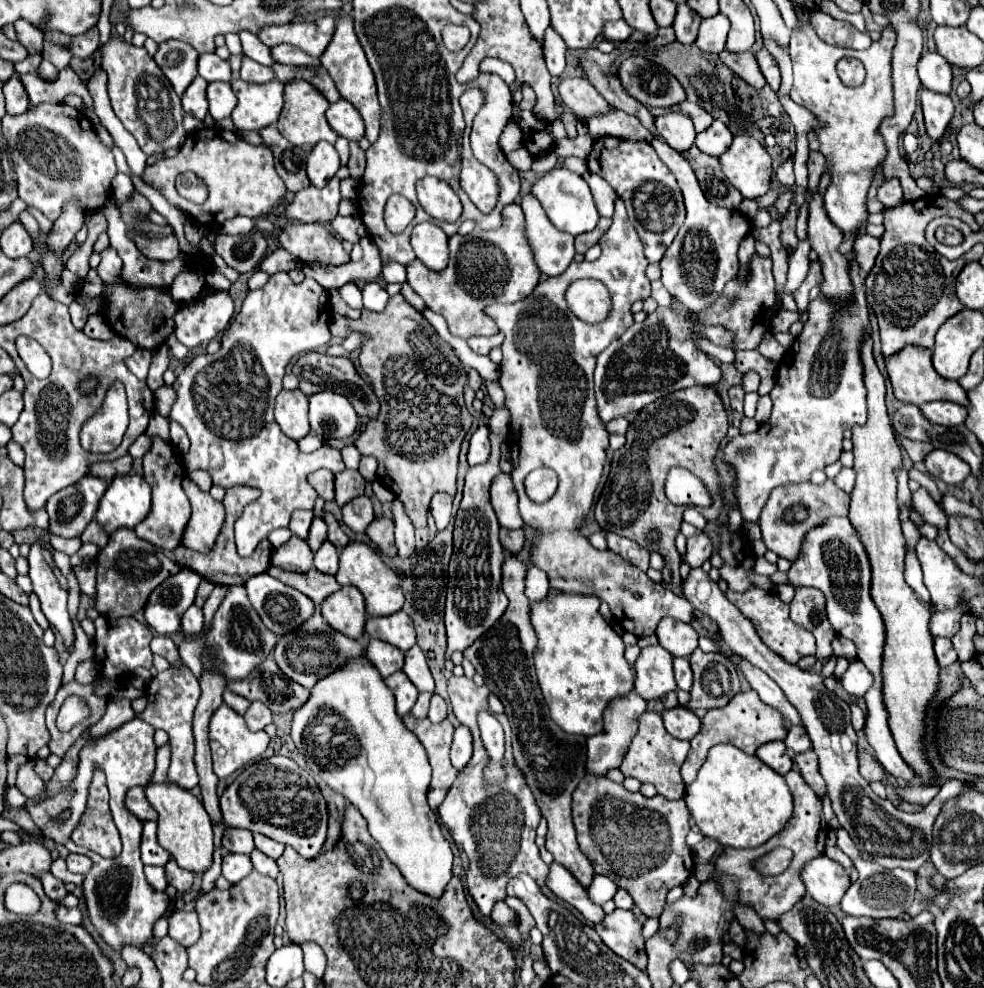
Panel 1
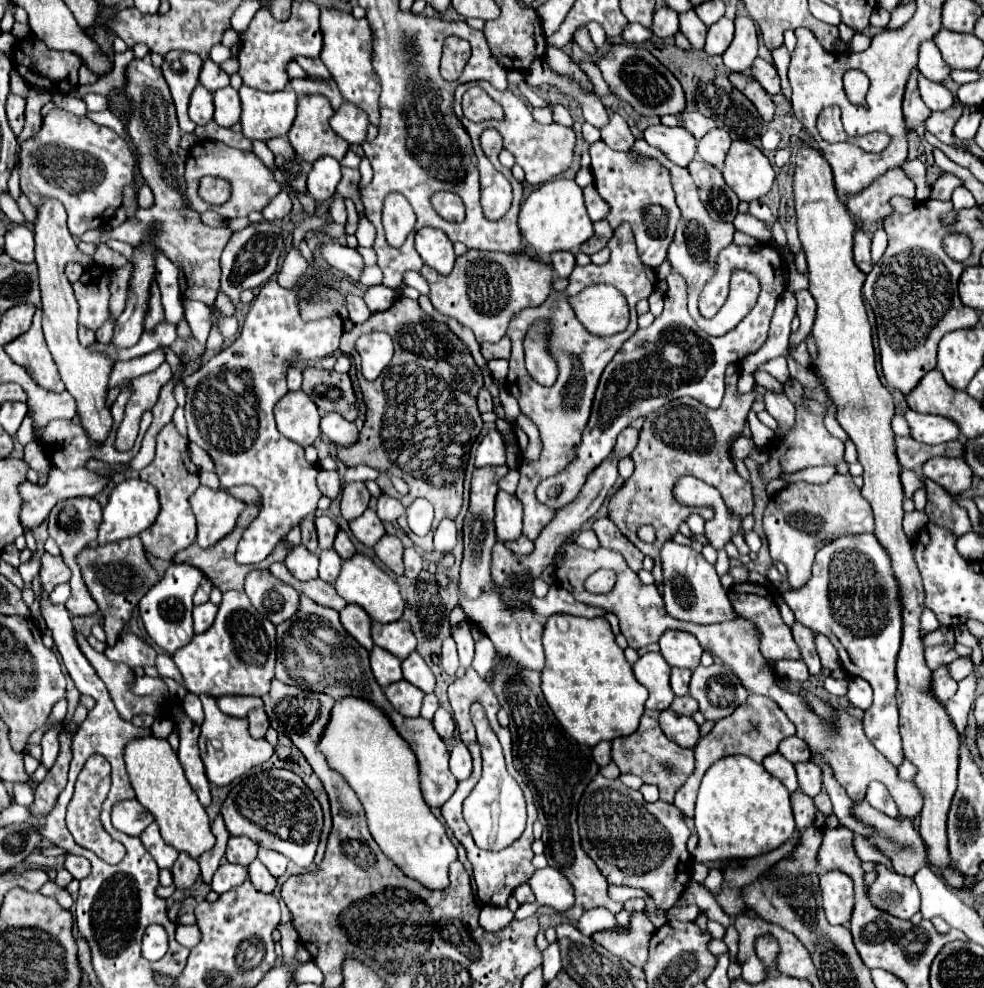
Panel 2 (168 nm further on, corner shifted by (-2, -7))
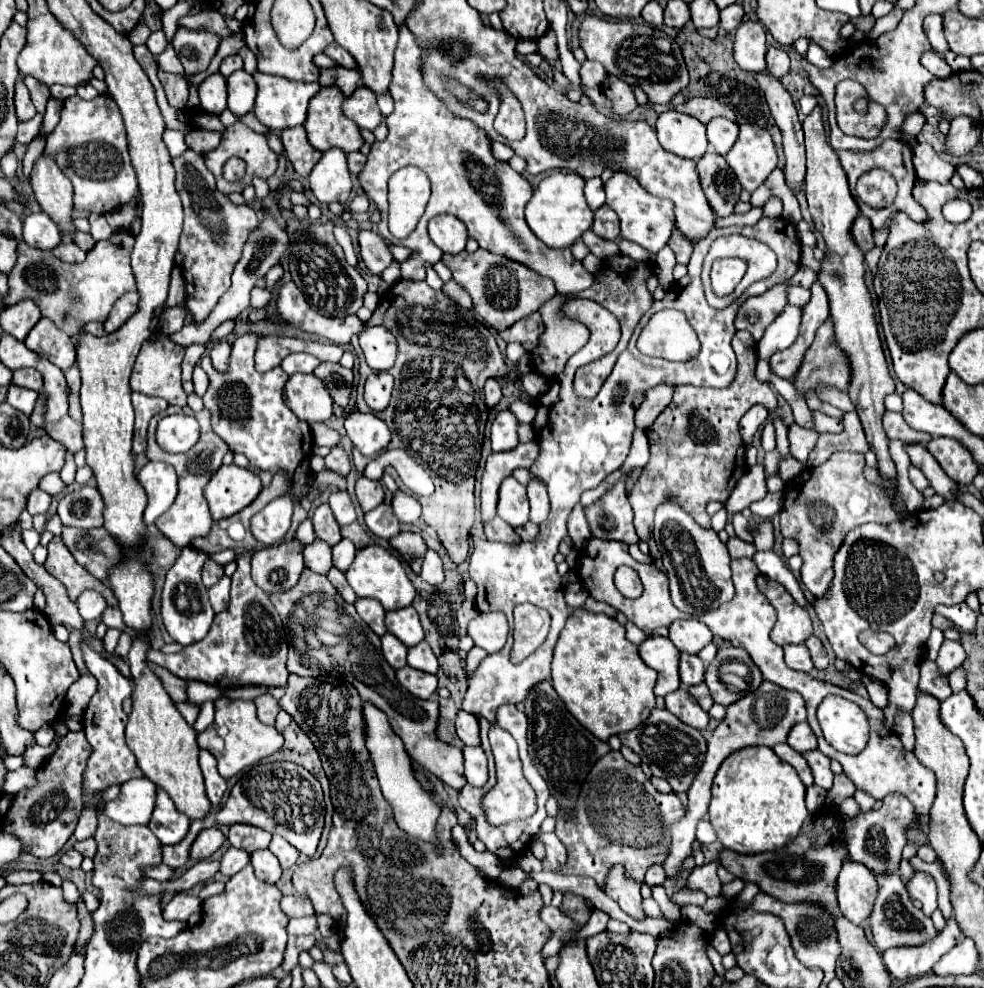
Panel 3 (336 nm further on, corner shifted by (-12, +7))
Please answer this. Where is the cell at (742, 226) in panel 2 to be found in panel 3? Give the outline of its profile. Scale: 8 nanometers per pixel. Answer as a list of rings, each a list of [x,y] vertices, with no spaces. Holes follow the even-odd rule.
[[[770,198],[762,210],[764,210],[764,216],[768,216],[768,218],[780,218],[782,216],[782,202],[778,198]]]

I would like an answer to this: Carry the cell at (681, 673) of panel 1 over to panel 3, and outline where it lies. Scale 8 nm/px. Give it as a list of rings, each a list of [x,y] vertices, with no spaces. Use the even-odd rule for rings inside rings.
[[[682,654],[680,656],[680,680],[684,686],[694,686],[704,680],[704,662],[698,656]]]

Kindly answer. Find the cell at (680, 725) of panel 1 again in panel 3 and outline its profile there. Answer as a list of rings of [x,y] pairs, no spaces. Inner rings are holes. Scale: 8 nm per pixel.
[[[678,688],[676,692],[666,696],[666,708],[680,718],[684,724],[704,730],[710,722],[710,716],[698,706],[698,702],[688,694],[686,688]]]

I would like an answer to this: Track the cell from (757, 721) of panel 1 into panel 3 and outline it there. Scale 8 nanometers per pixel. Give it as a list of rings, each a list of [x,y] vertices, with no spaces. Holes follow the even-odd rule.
[[[764,680],[758,690],[750,692],[748,696],[740,698],[738,702],[734,702],[732,706],[726,708],[726,718],[712,732],[712,738],[708,740],[706,760],[704,760],[700,772],[696,774],[692,786],[688,788],[688,814],[678,824],[672,826],[672,848],[670,848],[670,854],[664,862],[664,870],[670,878],[676,878],[680,874],[682,860],[692,854],[692,842],[696,840],[696,824],[708,812],[712,778],[714,778],[716,770],[720,768],[722,760],[726,756],[730,756],[732,752],[744,748],[744,746],[768,746],[768,748],[772,748],[774,744],[786,742],[790,728],[798,722],[804,722],[804,720],[806,720],[804,698],[800,694],[796,694],[792,690],[784,690],[784,688],[780,688],[780,686],[776,686],[768,680]]]

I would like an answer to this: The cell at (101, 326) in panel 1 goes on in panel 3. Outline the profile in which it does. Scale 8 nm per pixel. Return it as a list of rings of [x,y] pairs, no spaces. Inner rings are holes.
[[[137,292],[122,294],[122,296],[116,300],[116,304],[114,304],[114,308],[112,308],[110,316],[108,316],[108,320],[104,322],[104,330],[110,334],[110,332],[114,332],[116,328],[120,328],[120,326],[136,312],[138,302],[139,296]]]

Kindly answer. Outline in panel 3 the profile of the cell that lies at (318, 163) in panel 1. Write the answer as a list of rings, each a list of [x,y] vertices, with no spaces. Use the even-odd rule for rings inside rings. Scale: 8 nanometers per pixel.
[[[330,148],[322,154],[312,174],[308,176],[314,196],[322,204],[346,202],[352,190],[352,180],[346,164],[346,154],[340,148]]]

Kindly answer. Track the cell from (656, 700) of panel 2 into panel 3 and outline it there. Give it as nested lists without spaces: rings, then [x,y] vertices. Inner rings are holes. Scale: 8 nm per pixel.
[[[648,636],[640,646],[640,658],[658,672],[658,682],[654,688],[656,696],[666,696],[680,688],[678,678],[678,648],[670,642],[670,638]]]

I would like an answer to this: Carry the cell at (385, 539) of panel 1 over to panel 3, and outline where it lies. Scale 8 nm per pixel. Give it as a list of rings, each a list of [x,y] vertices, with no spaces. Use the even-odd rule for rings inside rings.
[[[400,532],[398,536],[394,536],[390,540],[390,546],[394,550],[400,552],[400,556],[410,564],[410,568],[420,574],[420,566],[422,566],[422,558],[426,554],[426,542],[420,538],[420,534],[414,532]]]

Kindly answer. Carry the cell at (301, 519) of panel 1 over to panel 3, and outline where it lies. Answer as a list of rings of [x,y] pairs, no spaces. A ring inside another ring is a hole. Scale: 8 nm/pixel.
[[[320,504],[312,516],[312,522],[314,522],[314,532],[316,532],[316,538],[324,540],[326,544],[334,546],[336,542],[342,540],[340,536],[340,526],[336,524],[334,520],[334,514],[330,510],[328,504]]]

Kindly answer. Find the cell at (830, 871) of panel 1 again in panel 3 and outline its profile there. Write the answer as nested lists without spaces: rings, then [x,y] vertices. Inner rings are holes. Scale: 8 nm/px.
[[[852,860],[842,864],[838,876],[838,904],[850,922],[862,924],[870,916],[876,892],[878,884],[872,870]]]

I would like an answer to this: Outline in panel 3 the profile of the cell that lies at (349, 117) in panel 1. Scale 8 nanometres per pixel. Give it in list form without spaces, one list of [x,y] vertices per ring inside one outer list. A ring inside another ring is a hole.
[[[358,86],[354,94],[344,100],[342,112],[350,120],[354,120],[360,128],[366,130],[374,130],[382,124],[382,114],[376,104],[376,94],[366,86]]]

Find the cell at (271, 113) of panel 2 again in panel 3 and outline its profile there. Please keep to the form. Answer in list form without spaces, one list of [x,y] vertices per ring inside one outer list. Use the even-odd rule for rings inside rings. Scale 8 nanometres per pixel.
[[[254,72],[254,80],[258,86],[254,114],[264,126],[278,132],[284,128],[294,128],[304,124],[308,102],[320,90],[318,82],[296,82],[296,80],[288,80],[288,78],[280,78],[280,76],[264,74],[264,72]]]

